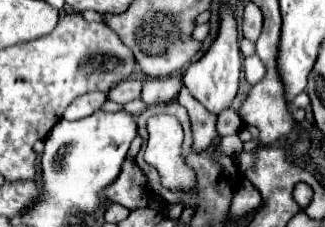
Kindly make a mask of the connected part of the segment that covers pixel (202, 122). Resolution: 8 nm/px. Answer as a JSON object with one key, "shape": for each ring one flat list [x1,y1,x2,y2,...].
{"shape":[[186,88,180,90,176,100,188,110,188,116,190,116,190,122,192,122,192,132,194,132,194,148,198,152,208,148,210,142,218,136,216,116,210,114]]}

